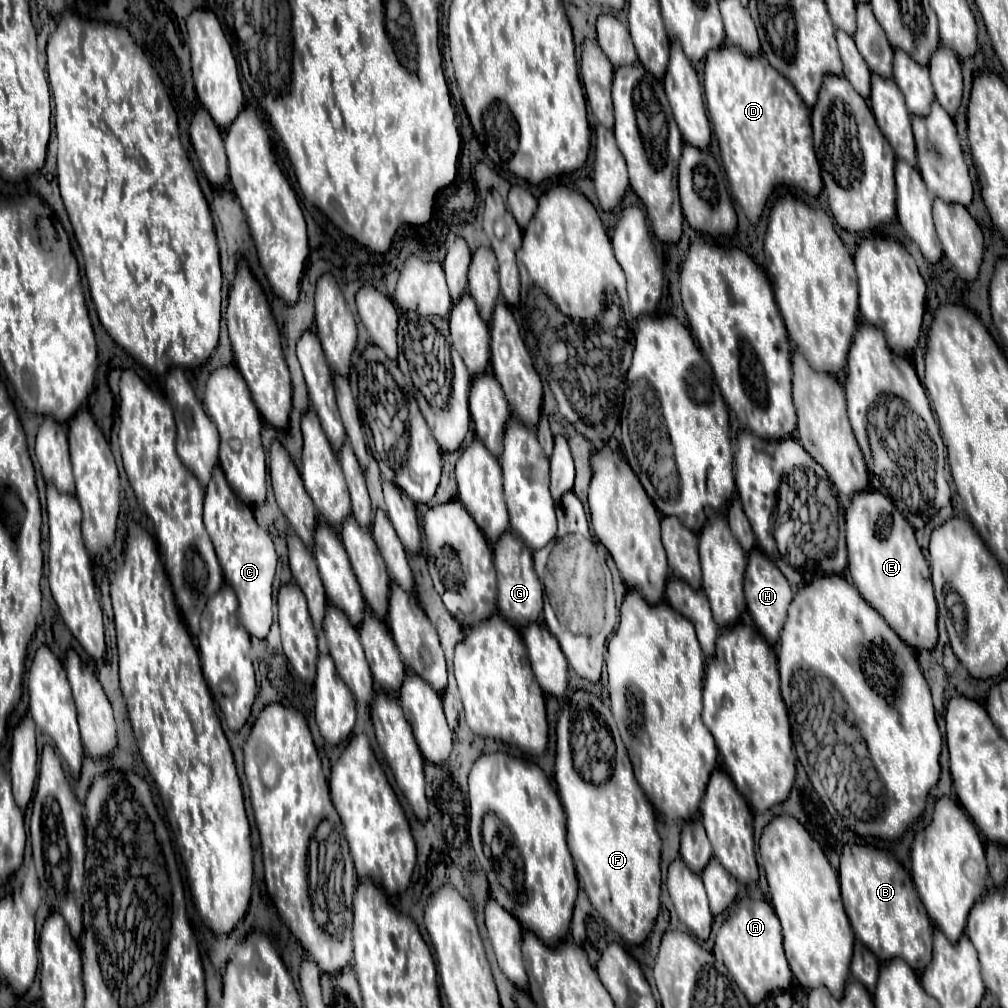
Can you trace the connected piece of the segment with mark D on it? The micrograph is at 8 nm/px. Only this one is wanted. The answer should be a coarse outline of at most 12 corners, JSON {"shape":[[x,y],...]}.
{"shape":[[731,45],[703,87],[731,193],[819,195],[809,109],[763,55]]}

